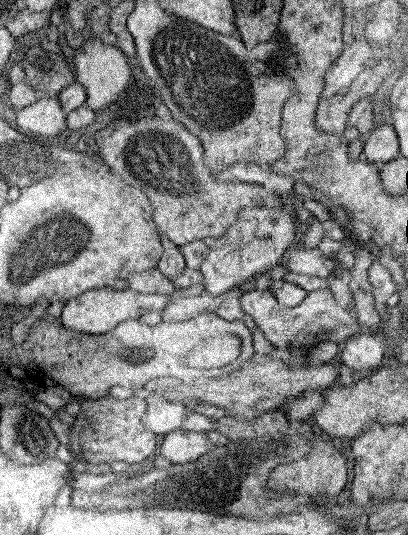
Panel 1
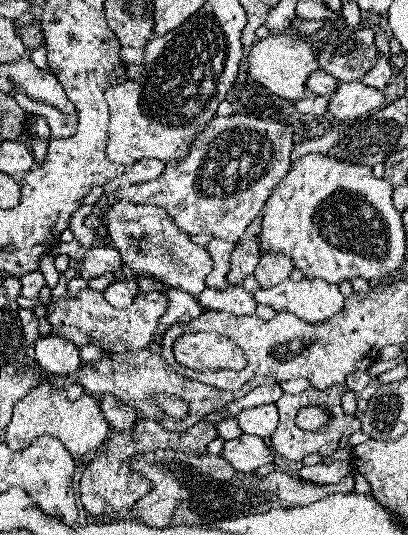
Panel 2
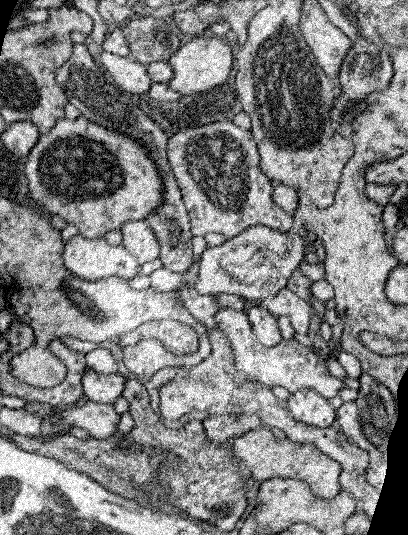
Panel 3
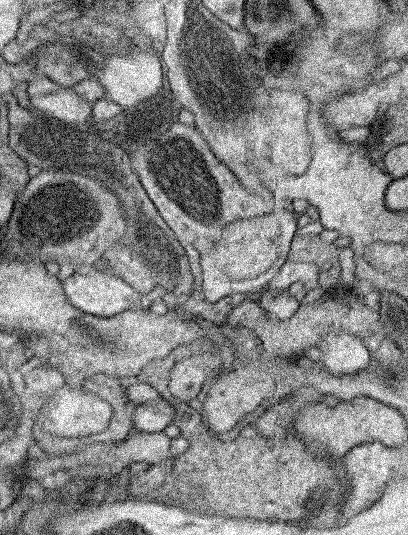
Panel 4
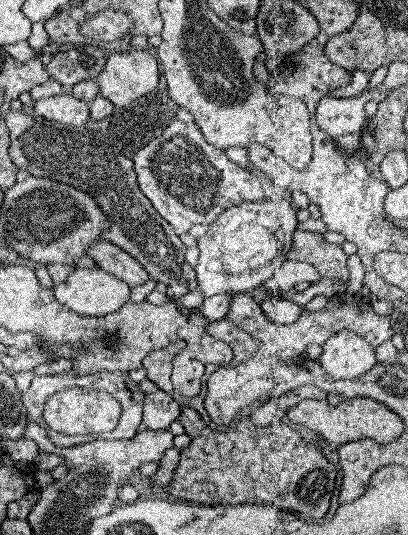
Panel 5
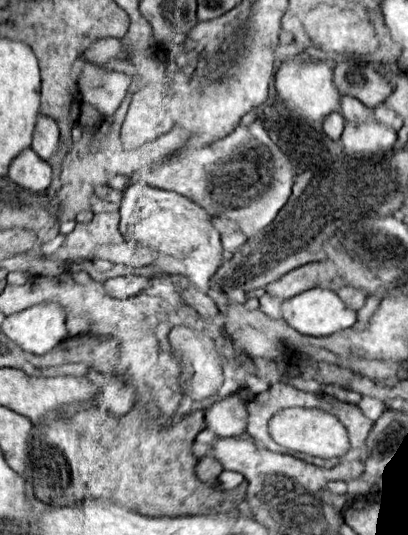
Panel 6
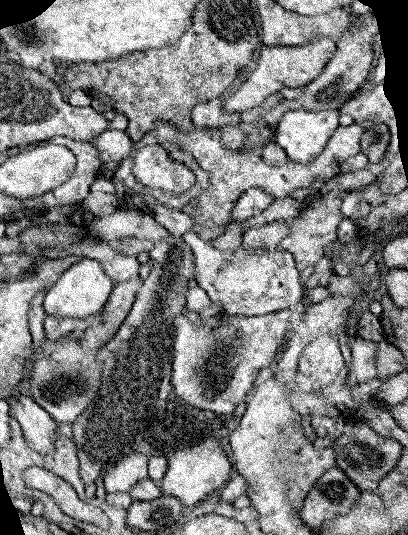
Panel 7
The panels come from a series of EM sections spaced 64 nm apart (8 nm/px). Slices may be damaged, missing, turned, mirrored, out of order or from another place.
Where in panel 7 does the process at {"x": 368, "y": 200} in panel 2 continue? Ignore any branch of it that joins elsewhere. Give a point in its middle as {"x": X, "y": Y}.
{"x": 67, "y": 379}

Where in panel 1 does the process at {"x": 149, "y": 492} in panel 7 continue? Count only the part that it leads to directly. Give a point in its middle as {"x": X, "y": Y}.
{"x": 74, "y": 95}

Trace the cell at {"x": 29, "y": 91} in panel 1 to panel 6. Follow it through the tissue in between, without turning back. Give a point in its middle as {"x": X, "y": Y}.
{"x": 385, "y": 116}

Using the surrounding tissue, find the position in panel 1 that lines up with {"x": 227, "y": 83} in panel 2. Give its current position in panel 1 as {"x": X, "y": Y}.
{"x": 157, "y": 88}

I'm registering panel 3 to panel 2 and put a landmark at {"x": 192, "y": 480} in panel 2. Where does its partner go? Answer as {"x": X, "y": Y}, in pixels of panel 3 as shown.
{"x": 141, "y": 463}

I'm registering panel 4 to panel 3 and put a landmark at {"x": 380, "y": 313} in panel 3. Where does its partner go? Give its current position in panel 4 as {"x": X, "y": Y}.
{"x": 386, "y": 225}

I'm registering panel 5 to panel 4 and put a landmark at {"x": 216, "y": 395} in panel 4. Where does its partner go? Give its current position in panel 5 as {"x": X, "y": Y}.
{"x": 217, "y": 389}

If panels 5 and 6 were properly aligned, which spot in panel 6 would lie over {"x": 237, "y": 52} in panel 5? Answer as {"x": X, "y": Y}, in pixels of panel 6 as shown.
{"x": 207, "y": 42}

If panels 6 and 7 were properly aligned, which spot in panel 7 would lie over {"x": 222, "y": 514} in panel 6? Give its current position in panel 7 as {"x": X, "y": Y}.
{"x": 68, "y": 68}

